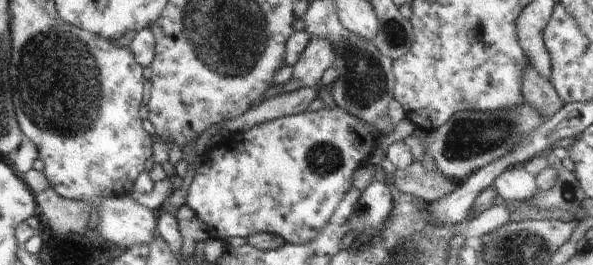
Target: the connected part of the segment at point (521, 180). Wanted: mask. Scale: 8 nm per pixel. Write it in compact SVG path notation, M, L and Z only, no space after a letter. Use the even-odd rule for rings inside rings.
M514 165L512 169L506 168L494 180L493 186L497 195L502 197L503 205L508 207L516 206L521 201L525 202L533 198L534 194L540 193L536 178L520 165Z

